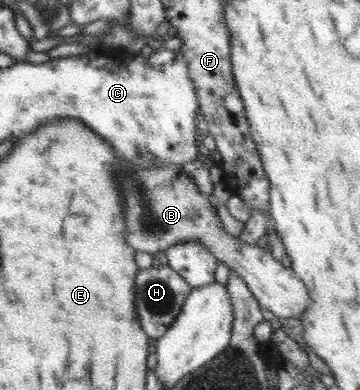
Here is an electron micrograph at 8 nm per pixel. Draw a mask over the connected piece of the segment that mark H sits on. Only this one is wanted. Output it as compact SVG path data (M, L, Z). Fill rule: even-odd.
M168 265L160 268L140 269L135 276L134 305L137 319L144 332L151 338L159 339L180 314L188 294L193 288Z

